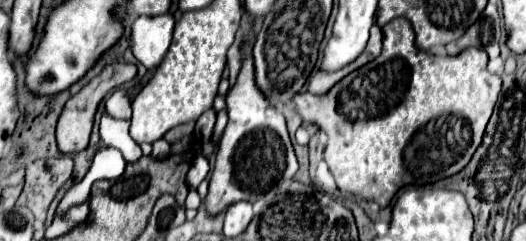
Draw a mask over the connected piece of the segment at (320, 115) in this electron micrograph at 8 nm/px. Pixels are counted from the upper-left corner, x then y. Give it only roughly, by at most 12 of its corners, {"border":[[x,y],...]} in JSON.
{"border":[[416,47],[298,93],[344,193],[462,171],[502,91],[482,49]]}

